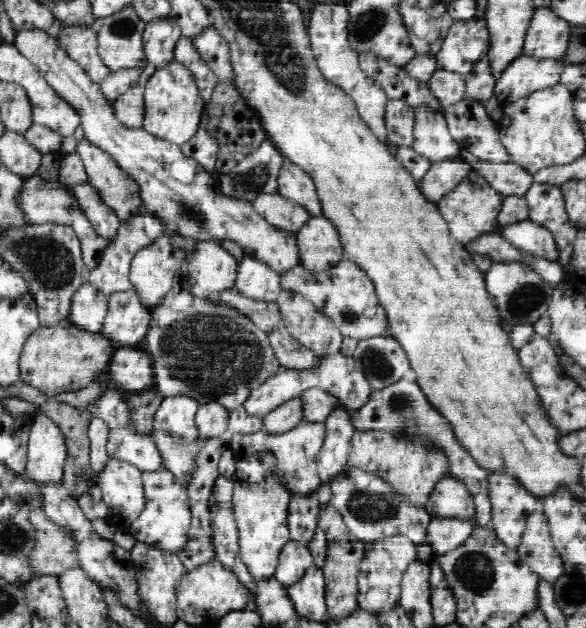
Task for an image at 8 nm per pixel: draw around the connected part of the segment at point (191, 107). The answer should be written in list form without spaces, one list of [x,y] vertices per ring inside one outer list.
[[[171,63],[170,67],[156,69],[149,79],[144,90],[144,107],[145,132],[182,148],[199,132],[206,104],[204,98],[200,96],[191,73],[179,63]]]

